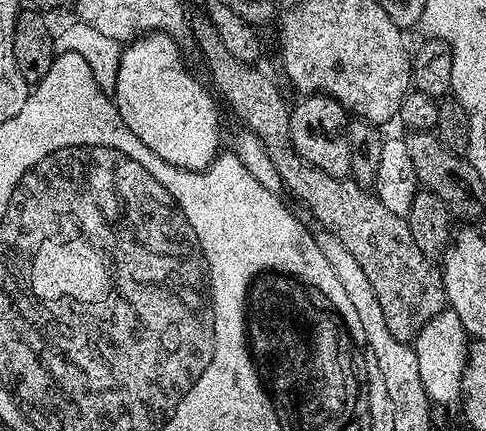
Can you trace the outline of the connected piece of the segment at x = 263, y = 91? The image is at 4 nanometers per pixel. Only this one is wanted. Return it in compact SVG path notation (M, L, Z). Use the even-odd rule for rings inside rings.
M192 16L189 33L190 29L207 64L214 92L220 98L223 96L228 107L247 124L244 125L246 132L261 139L265 151L269 151L269 159L273 159L273 167L277 167L282 188L287 188L315 216L320 230L332 233L343 244L345 251L357 259L396 340L414 342L421 327L425 327L433 315L448 308L448 303L443 270L421 251L421 247L417 247L417 239L413 239L413 231L409 231L406 216L385 207L374 192L368 191L359 182L325 175L325 171L309 164L293 147L293 139L289 135L291 109L282 91L261 70L255 69L259 67L236 59L225 48L210 17Z

